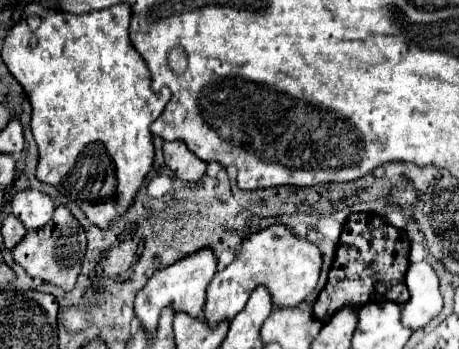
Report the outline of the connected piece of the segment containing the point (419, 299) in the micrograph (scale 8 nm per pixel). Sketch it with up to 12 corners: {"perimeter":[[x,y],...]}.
{"perimeter":[[428,262],[408,268],[402,326],[424,328],[442,310]]}

